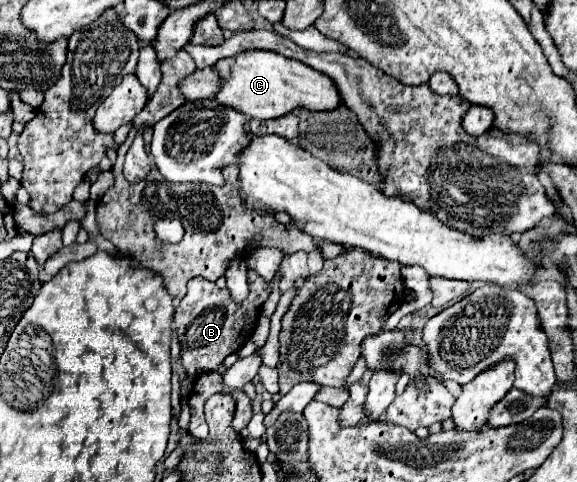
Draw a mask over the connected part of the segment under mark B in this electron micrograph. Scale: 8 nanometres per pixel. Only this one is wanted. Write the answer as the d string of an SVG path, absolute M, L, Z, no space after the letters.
M252 270L252 294L248 300L238 306L232 302L228 288L218 288L214 282L202 280L200 276L188 282L188 294L182 298L180 306L174 314L174 332L178 336L182 348L182 366L190 376L200 372L218 372L224 374L226 368L222 360L228 354L238 352L244 342L250 338L250 330L256 326L254 322L260 316L260 308L270 294L270 286Z

